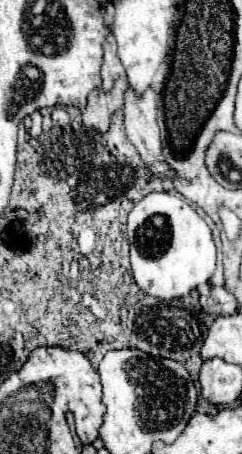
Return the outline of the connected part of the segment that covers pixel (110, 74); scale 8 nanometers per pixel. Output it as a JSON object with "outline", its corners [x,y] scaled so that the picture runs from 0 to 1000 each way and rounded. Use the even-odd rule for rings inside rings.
{"outline":[[[463,77],[438,81],[438,95],[430,95],[430,139],[421,139],[421,152],[413,152],[413,165],[421,165],[421,187],[413,196],[438,205],[463,196],[463,183],[512,165],[512,148],[488,130],[488,117],[479,117],[479,90]]]}

